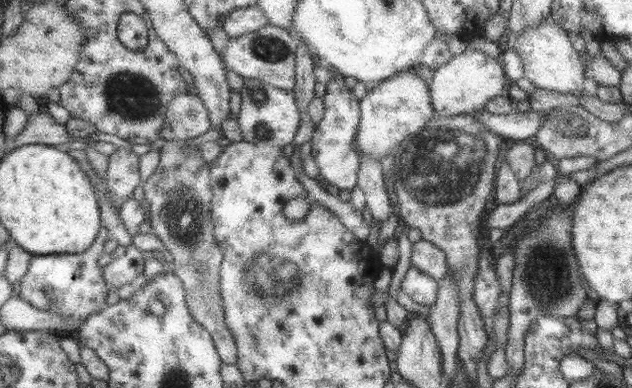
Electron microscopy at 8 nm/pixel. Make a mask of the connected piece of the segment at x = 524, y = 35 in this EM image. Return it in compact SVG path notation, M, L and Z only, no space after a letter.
M550 16L532 27L524 27L516 35L513 49L522 60L523 77L535 87L573 95L580 93L582 82L587 78L585 64L572 46L568 32L554 23Z

